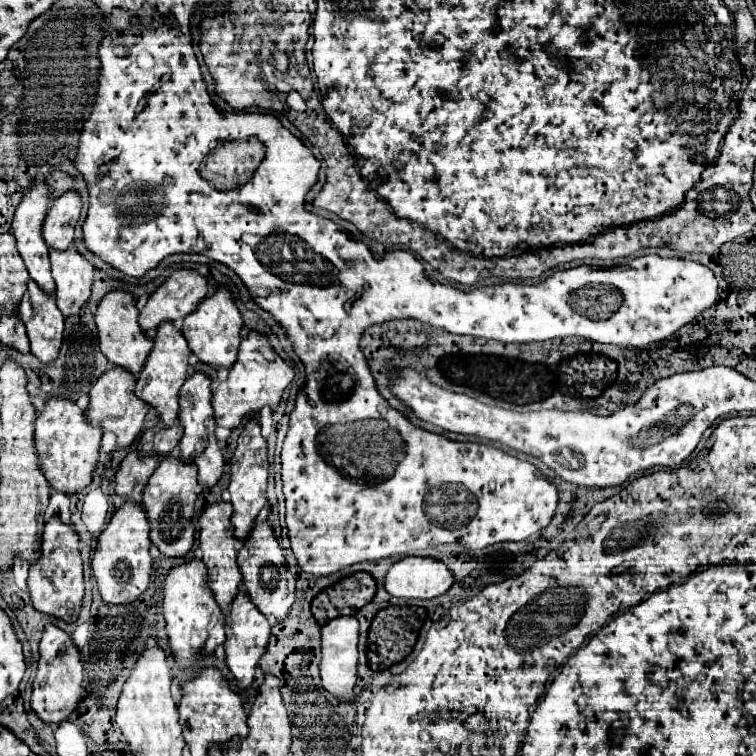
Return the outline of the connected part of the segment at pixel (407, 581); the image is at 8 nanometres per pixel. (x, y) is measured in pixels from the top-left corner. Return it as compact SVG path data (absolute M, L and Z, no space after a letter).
M403 557L391 565L385 577L385 589L407 599L433 599L453 583L455 577L447 565L431 557Z

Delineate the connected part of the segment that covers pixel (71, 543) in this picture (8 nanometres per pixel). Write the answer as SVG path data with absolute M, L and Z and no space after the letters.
M59 515L51 517L45 523L45 531L41 535L41 557L29 567L27 585L29 585L33 607L37 611L61 617L65 621L77 619L83 591L85 591L83 565L79 555L79 535L75 531L75 525L63 523Z

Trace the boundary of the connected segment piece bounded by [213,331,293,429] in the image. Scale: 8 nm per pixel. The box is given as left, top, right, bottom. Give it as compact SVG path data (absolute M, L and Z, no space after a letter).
M251 331L239 347L237 361L233 363L227 381L219 383L219 387L213 391L213 409L217 425L233 429L241 423L245 415L257 413L265 405L277 407L291 379L293 379L293 369L277 355L277 351L269 343L269 337L265 333Z

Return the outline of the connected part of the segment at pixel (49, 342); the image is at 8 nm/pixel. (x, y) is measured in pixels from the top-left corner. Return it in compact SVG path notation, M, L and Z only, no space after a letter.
M29 279L19 313L27 327L31 353L43 363L53 361L63 341L63 313L55 305L55 295L45 293L33 279Z

